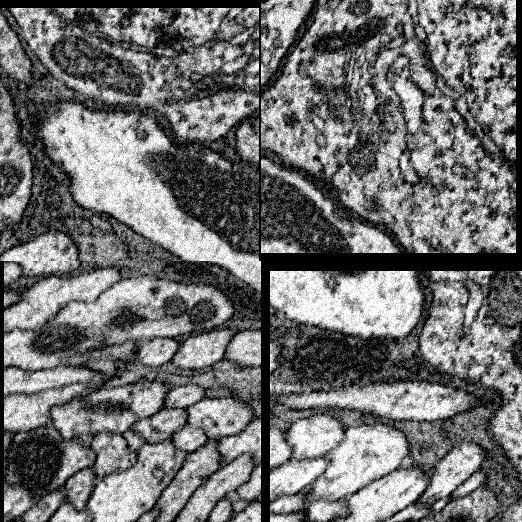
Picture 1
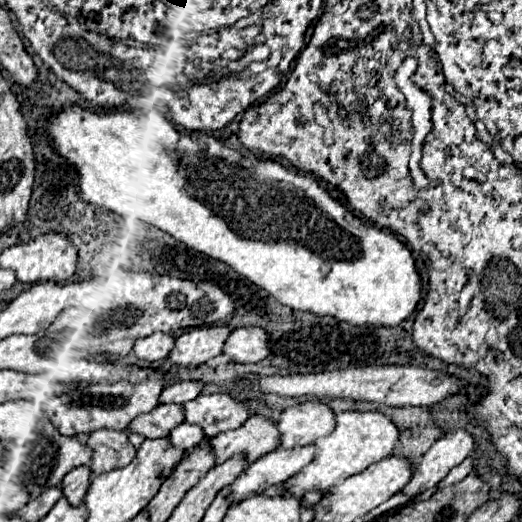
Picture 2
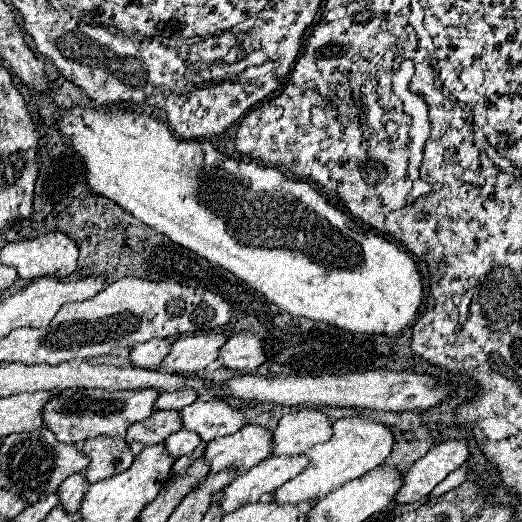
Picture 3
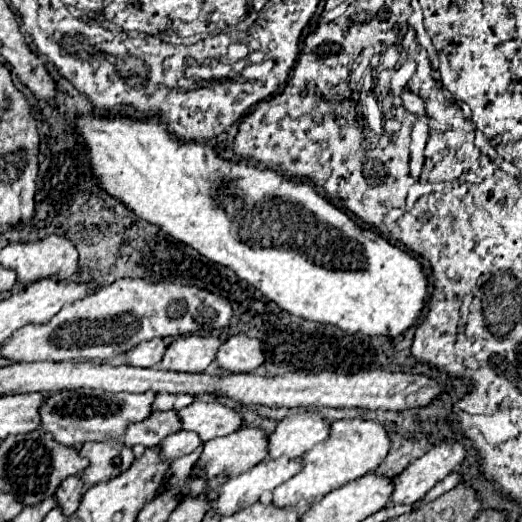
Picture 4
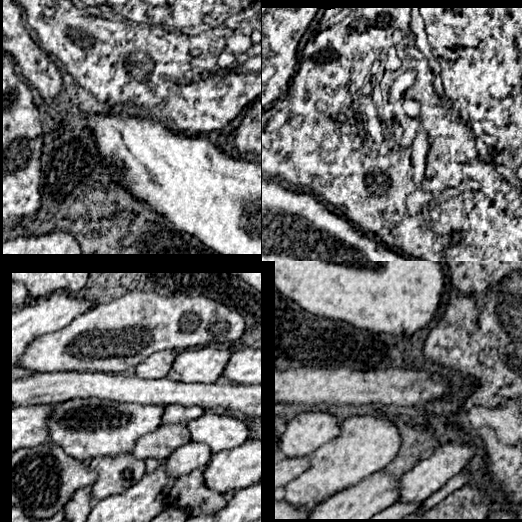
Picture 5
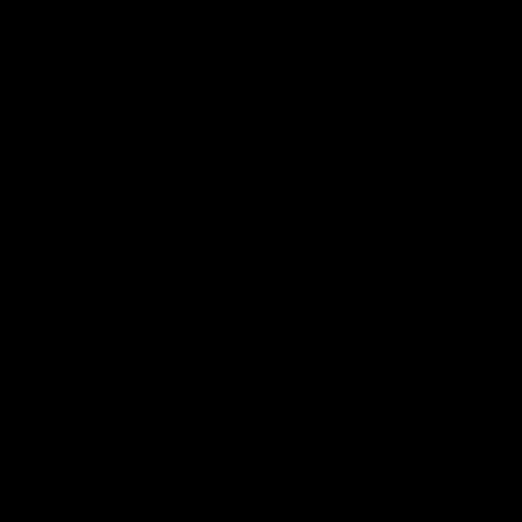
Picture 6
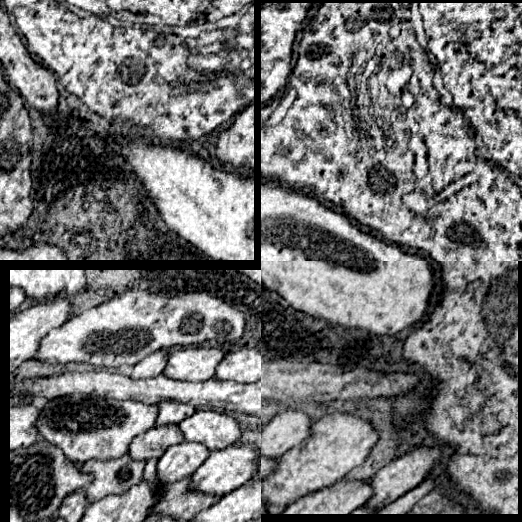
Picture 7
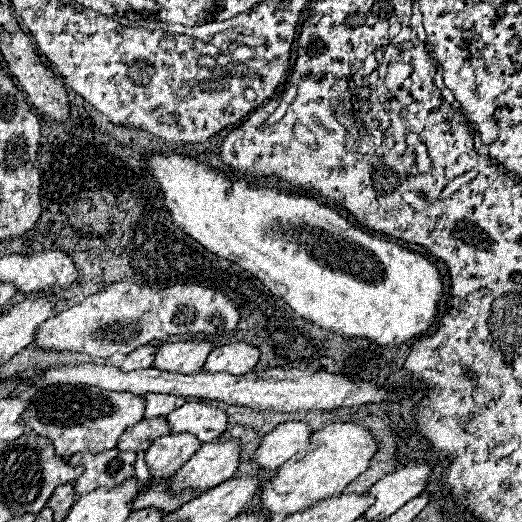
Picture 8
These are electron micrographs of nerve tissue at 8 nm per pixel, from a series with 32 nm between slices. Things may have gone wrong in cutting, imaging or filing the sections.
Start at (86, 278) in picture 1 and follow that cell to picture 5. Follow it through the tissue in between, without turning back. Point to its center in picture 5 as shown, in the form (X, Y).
(18, 329)

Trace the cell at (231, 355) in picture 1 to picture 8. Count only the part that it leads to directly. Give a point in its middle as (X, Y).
(238, 358)

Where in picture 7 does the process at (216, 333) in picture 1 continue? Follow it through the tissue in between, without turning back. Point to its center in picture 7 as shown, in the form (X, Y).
(190, 364)

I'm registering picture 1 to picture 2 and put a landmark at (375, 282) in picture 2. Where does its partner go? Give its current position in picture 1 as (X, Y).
(382, 297)

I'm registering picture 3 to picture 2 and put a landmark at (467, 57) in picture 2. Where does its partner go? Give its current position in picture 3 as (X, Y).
(465, 62)

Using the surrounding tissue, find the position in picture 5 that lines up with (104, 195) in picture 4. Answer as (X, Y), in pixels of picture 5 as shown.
(107, 188)

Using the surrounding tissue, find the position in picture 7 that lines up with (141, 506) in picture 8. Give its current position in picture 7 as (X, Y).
(150, 515)

